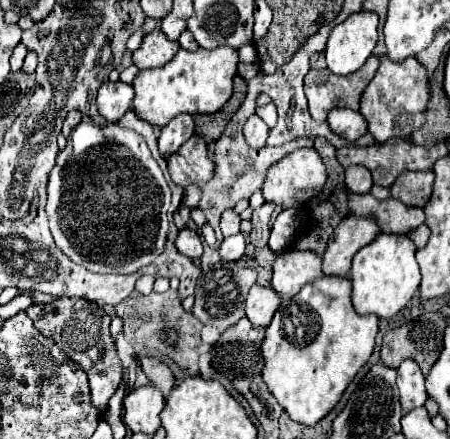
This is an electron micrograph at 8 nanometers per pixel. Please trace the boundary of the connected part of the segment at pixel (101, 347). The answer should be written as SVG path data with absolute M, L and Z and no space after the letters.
M55 299L47 305L31 305L27 309L29 319L33 321L35 329L41 335L51 337L59 349L71 357L71 361L79 363L89 379L91 389L91 403L95 403L95 409L99 411L99 417L107 411L107 403L111 395L117 391L121 379L123 379L123 365L117 355L113 337L109 333L109 315L101 311L99 307L91 305L87 299Z

